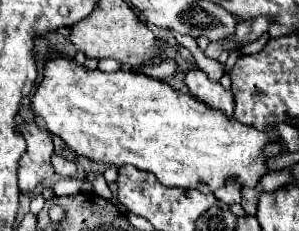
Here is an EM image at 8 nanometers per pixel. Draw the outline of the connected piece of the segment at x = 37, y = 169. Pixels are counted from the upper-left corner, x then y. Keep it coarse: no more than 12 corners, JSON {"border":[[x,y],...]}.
{"border":[[21,123],[27,151],[19,189],[35,191],[53,175],[53,135]]}

